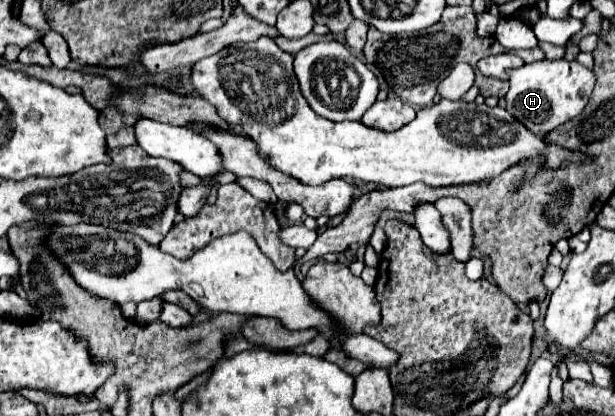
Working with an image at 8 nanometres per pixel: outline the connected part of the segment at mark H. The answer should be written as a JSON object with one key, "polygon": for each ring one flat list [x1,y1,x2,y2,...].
{"polygon":[[535,61,527,63,519,69,509,71,509,91,505,95,507,99,507,111,519,119,527,129,531,129,537,135,547,135,555,127,563,125,565,121,571,121,577,117,583,107,589,101,589,95,595,85,595,75,587,67,583,67,577,61]]}

